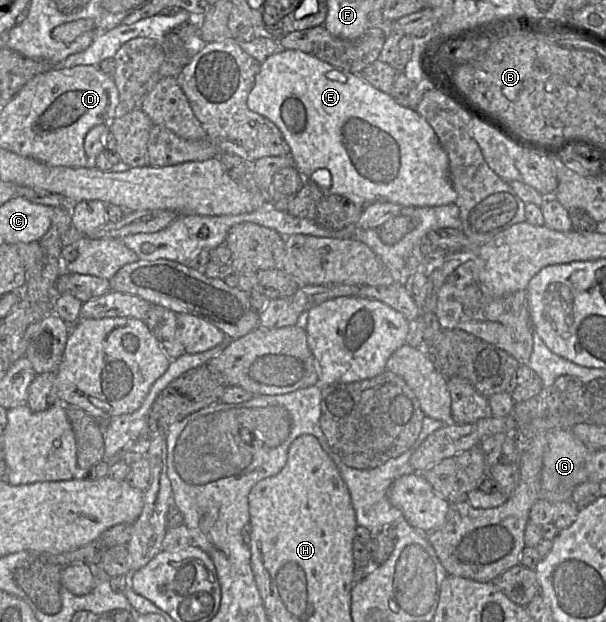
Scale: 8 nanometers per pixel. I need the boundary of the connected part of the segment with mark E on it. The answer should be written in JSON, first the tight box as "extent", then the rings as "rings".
{"extent":[247,49,457,207],"rings":[[[280,49],[261,63],[255,76],[255,85],[247,98],[247,106],[251,111],[271,120],[280,129],[291,148],[290,156],[294,161],[295,168],[303,176],[306,184],[316,186],[324,196],[342,195],[355,198],[363,203],[391,202],[403,207],[434,207],[455,204],[457,193],[450,180],[448,155],[442,148],[433,128],[415,109],[399,105],[391,94],[378,90],[364,80],[360,74],[350,73],[300,50]]]}

